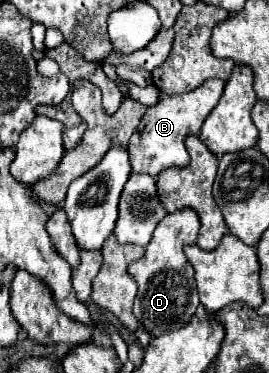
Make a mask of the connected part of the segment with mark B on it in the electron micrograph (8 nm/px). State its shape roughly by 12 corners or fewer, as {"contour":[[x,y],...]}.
{"contour":[[211,79],[147,109],[129,141],[131,169],[187,167],[225,81]]}

